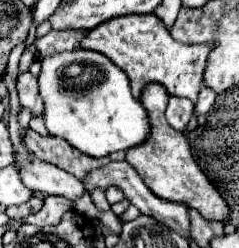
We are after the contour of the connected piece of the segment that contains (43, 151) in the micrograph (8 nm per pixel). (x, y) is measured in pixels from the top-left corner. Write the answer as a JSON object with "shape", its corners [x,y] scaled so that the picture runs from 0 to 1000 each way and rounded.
{"shape":[[[138,520],[105,528],[96,577],[172,649],[238,665],[247,681],[264,681],[331,722],[356,706],[356,690],[381,690],[381,681],[406,681],[406,673],[431,673],[439,657],[456,657],[448,633],[423,633],[423,641],[372,633],[372,625],[322,609],[314,593],[297,593],[272,560],[180,552],[180,544],[146,536]]]}

